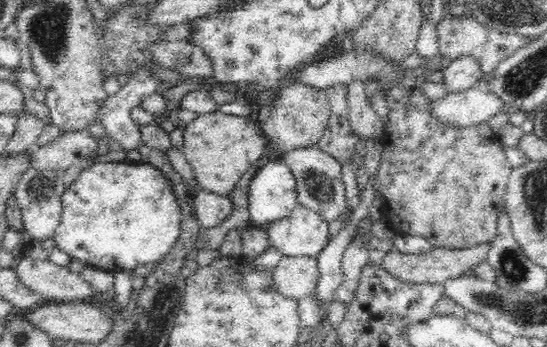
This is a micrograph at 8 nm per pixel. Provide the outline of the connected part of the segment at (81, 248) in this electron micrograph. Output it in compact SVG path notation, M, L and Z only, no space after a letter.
M115 161L92 164L88 168L84 168L78 178L70 185L67 186L62 200L63 212L61 215L61 222L59 228L54 232L53 239L56 241L56 248L68 254L72 260L84 263L84 265L92 266L98 269L107 271L120 272L124 268L135 269L137 266L144 266L150 263L159 263L162 261L172 250L172 246L176 246L180 233L182 233L182 209L176 202L175 193L169 185L167 178L163 172L160 172L155 166L151 164L130 164L129 162Z

